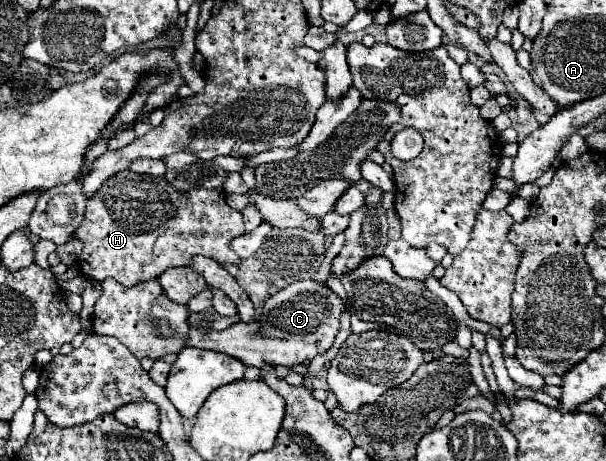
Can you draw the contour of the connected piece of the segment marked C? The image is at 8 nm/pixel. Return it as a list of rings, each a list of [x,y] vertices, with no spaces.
[[[312,279],[296,281],[276,295],[274,319],[262,319],[262,323],[254,321],[250,325],[236,323],[224,331],[216,331],[212,339],[206,335],[198,335],[198,329],[190,327],[186,347],[222,351],[230,357],[242,359],[244,365],[258,369],[264,365],[294,367],[306,359],[314,359],[316,355],[332,347],[334,337],[340,329],[340,315],[342,301],[332,289],[328,289],[326,285],[318,285]]]

